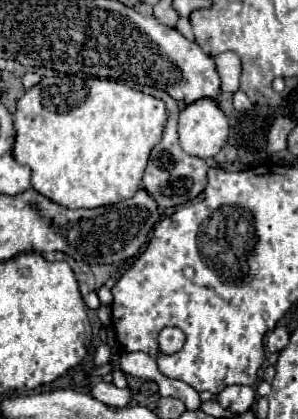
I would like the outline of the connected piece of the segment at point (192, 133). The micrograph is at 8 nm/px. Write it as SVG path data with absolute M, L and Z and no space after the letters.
M199 99L179 115L179 143L183 151L193 157L215 157L225 145L227 135L227 117L211 99Z

